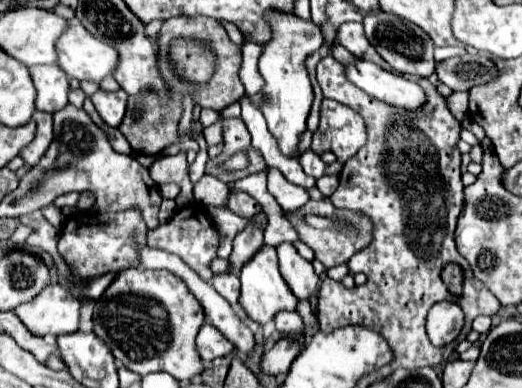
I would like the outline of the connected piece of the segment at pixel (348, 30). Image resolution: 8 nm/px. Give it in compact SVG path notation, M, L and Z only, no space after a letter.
M346 22L340 26L338 30L338 42L342 42L350 52L354 52L354 56L366 58L370 62L376 62L384 68L390 68L382 56L378 56L378 52L374 50L374 46L368 42L368 38L364 36L364 26L362 22Z

